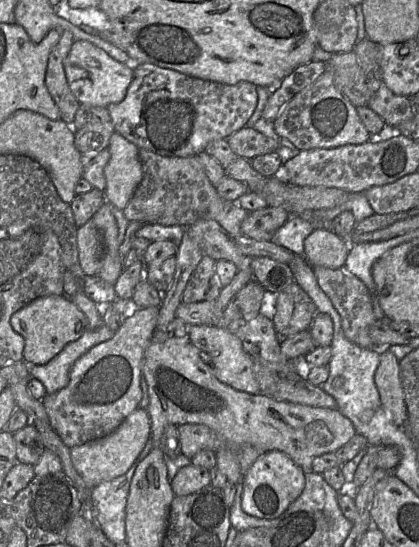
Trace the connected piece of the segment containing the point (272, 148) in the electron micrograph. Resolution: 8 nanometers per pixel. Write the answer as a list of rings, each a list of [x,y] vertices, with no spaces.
[[[243,127],[226,140],[238,157],[249,161],[257,156],[275,152],[280,144],[279,136],[268,137],[249,127]]]

